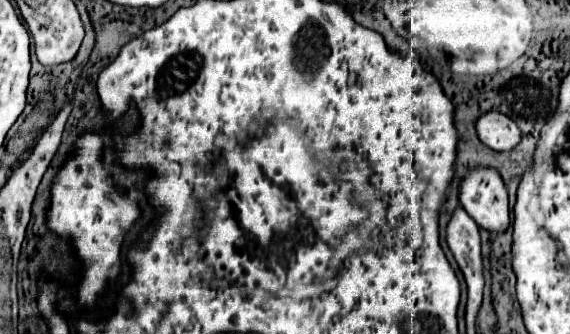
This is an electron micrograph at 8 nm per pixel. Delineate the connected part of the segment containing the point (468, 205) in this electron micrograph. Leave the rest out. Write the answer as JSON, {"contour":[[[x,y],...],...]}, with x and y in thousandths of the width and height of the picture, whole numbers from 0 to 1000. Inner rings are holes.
{"contour":[[[828,500],[807,542],[807,614],[849,686],[877,698],[891,680],[891,578],[870,500]]]}

